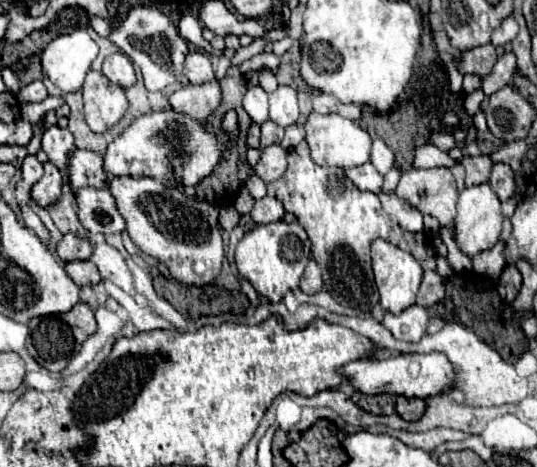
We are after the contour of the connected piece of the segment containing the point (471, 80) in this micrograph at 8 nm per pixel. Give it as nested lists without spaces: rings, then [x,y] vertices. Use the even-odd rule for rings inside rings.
[[[466,74],[463,76],[462,89],[467,94],[474,92],[482,87],[482,78],[477,75]]]

